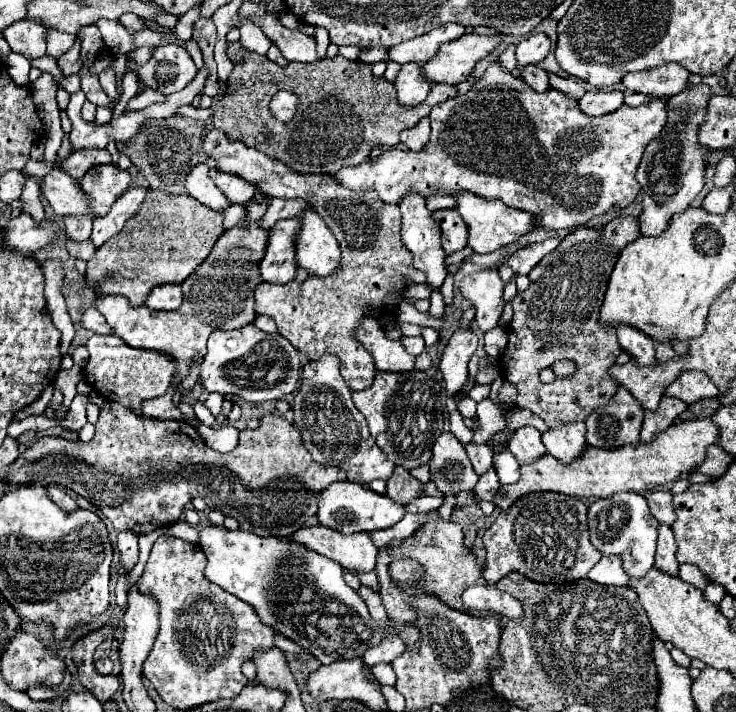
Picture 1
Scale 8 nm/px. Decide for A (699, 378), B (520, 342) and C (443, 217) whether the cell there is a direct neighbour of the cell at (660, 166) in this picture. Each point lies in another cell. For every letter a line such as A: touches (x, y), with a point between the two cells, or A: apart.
A: apart
B: touches (639, 225)
C: apart

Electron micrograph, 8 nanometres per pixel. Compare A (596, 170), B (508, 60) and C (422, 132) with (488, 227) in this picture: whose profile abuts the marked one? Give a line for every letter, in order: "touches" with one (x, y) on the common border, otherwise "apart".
A: touches (498, 199)
B: apart
C: apart

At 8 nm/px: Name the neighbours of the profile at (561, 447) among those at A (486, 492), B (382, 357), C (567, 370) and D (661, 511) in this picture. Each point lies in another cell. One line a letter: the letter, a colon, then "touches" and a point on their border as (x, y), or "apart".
A: apart
B: apart
C: apart
D: apart

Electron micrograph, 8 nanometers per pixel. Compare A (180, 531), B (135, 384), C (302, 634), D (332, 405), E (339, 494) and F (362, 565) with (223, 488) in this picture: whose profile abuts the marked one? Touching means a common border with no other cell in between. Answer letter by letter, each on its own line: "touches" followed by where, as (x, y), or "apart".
A: touches (173, 523)
B: touches (124, 405)
C: touches (261, 535)
D: touches (312, 456)
E: touches (320, 491)
F: touches (298, 529)

